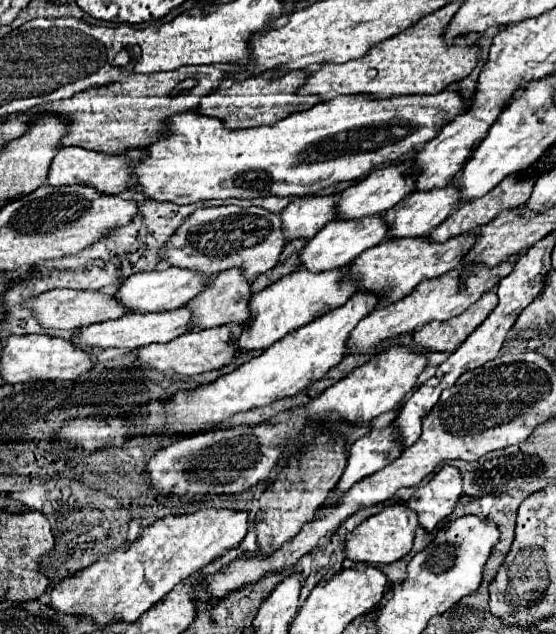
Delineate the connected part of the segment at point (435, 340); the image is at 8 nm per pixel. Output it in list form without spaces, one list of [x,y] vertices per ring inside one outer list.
[[[486,292],[478,302],[474,302],[460,316],[454,316],[444,322],[428,322],[416,334],[414,342],[420,348],[436,350],[436,352],[454,352],[494,310],[498,304],[496,292]]]

